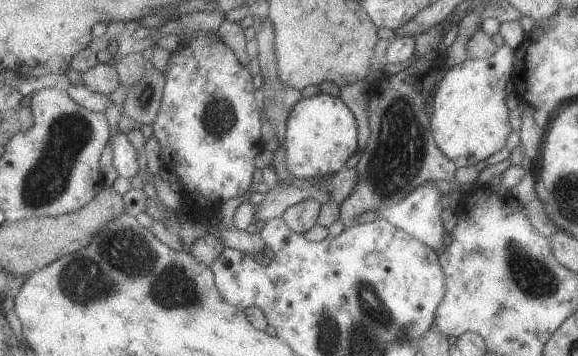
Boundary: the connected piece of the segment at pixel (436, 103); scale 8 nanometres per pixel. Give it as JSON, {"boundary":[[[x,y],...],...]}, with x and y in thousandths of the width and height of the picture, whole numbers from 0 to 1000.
{"boundary":[[[881,126],[865,132],[844,166],[808,166],[799,177],[775,191],[754,239],[749,270],[747,326],[744,331],[747,379],[754,407],[766,424],[780,455],[791,469],[813,469],[829,461],[846,444],[856,427],[863,427],[884,376],[881,346],[881,303],[877,301],[877,230],[889,199],[889,143]]]}

